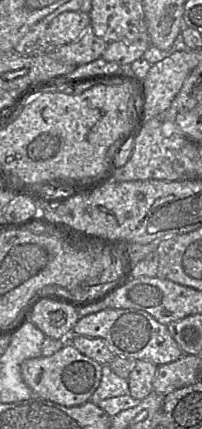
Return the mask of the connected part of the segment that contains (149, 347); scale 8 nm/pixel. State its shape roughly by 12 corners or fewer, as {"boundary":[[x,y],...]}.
{"boundary":[[105,308],[72,335],[102,338],[115,355],[157,366],[186,355],[141,310]]}

